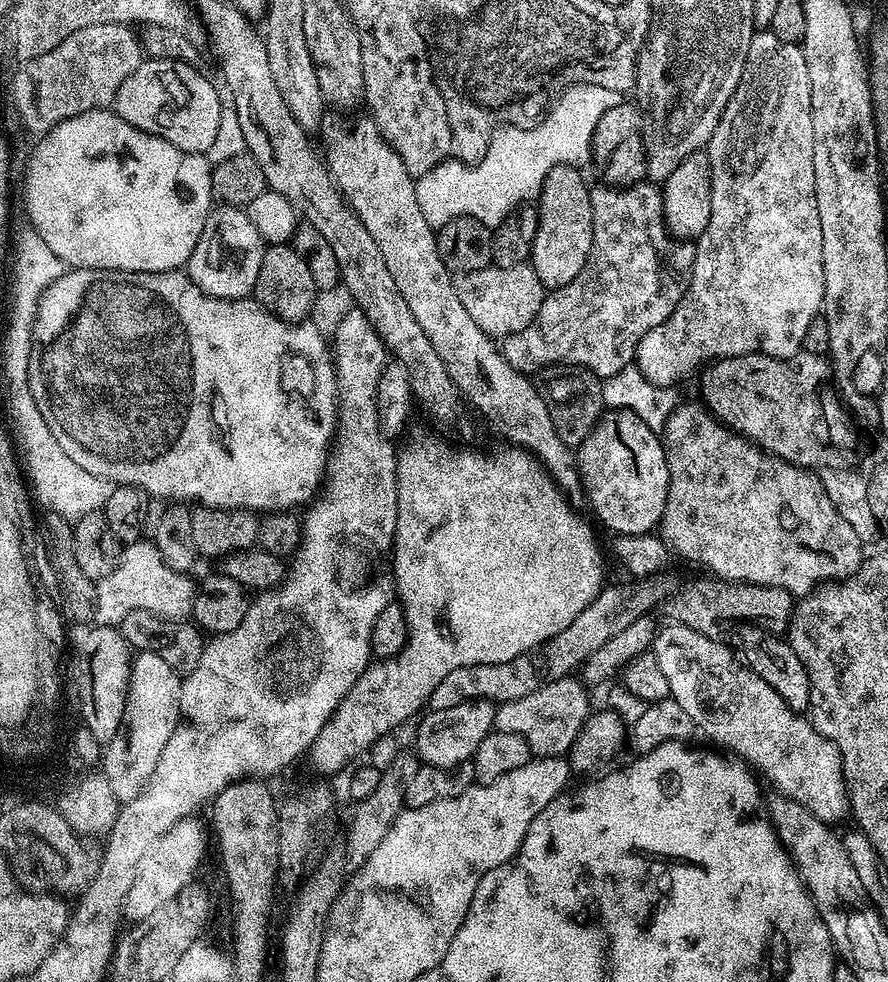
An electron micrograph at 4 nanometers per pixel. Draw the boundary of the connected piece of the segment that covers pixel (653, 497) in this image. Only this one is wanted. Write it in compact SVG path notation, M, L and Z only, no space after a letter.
M626 408L605 411L580 447L575 449L574 455L582 489L588 495L597 518L609 528L609 533L643 536L659 525L668 497L668 454L658 432L651 429L638 414Z

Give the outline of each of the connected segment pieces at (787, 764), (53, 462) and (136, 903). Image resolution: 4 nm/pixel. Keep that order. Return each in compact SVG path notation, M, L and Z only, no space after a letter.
M672 623L670 628L661 627L654 636L654 655L658 666L662 670L662 674L666 674L666 682L670 682L670 690L668 691L669 697L678 702L678 706L682 706L682 710L686 710L686 714L690 714L690 718L696 723L697 729L702 733L705 732L710 739L713 740L716 745L721 749L727 750L729 753L735 754L739 759L747 762L749 765L755 766L758 769L760 767L759 775L769 780L770 783L776 787L775 791L781 796L788 796L789 799L801 804L818 817L819 820L825 822L833 822L832 820L840 820L845 815L846 817L850 812L850 784L844 781L846 778L846 771L844 768L844 759L840 757L840 751L838 746L832 740L827 740L819 730L817 730L815 723L811 719L807 720L807 715L795 712L791 706L779 694L772 689L767 682L761 678L758 674L754 674L752 669L748 667L747 663L736 661L736 656L727 648L724 644L719 644L719 639L711 636L703 636L700 632L695 632L685 627L681 623Z
M52 444L52 448L28 448L28 458L22 464L30 481L30 492L35 503L49 508L53 517L62 520L75 522L86 514L101 511L112 493L113 485L109 481L84 470L58 444Z
M195 815L186 816L179 820L146 854L146 858L138 861L138 871L134 873L134 886L130 886L130 894L124 903L124 916L133 921L140 921L155 909L161 908L170 898L178 894L182 886L195 881L200 868L200 863L204 860L204 851L210 844L210 832L200 820L196 820Z

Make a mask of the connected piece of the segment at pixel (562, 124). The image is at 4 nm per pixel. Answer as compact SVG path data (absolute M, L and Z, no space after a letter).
M578 84L560 97L541 123L531 128L508 128L506 135L516 140L516 144L493 142L483 160L475 166L445 160L437 168L429 168L415 181L422 218L426 218L434 230L459 216L473 216L486 227L496 229L513 208L539 197L546 174L550 174L554 166L576 166L581 163L579 160L589 159L598 118L621 103L619 92L593 84Z

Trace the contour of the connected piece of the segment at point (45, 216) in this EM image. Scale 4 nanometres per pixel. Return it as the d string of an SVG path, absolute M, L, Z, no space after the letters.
M91 108L77 116L66 118L61 124L55 124L49 132L39 137L40 145L32 152L28 160L28 169L24 172L24 203L22 208L27 215L27 220L32 224L38 234L42 234L42 242L56 254L61 262L69 269L73 268L99 268L100 270L118 269L120 272L175 272L187 265L190 254L194 254L194 246L198 246L198 238L202 238L204 223L214 208L212 195L212 170L207 155L199 152L183 152L170 142L149 132L138 130L130 126L115 111L108 108Z

